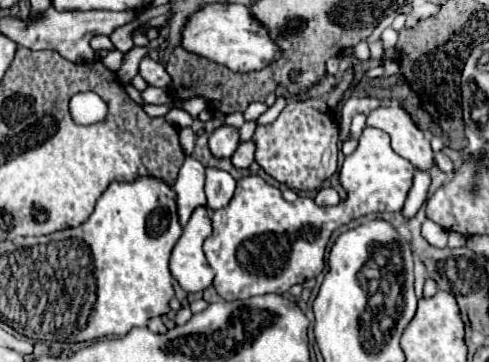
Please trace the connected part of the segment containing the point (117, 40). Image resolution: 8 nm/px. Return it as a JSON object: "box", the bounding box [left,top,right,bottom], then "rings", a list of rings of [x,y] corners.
{"box":[111,23,135,53],"rings":[[[129,23],[129,25],[123,25],[119,27],[113,35],[111,35],[111,41],[113,45],[121,51],[121,53],[129,53],[133,49],[133,39],[131,39],[131,29],[135,27],[135,23]]]}

